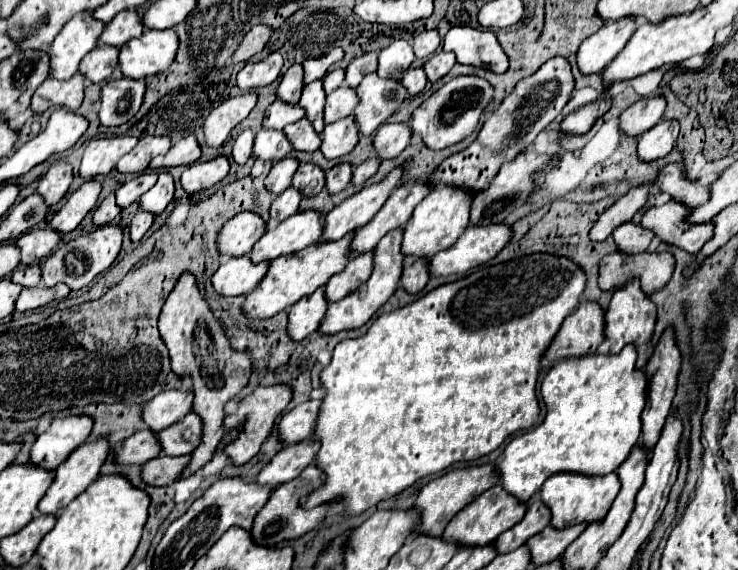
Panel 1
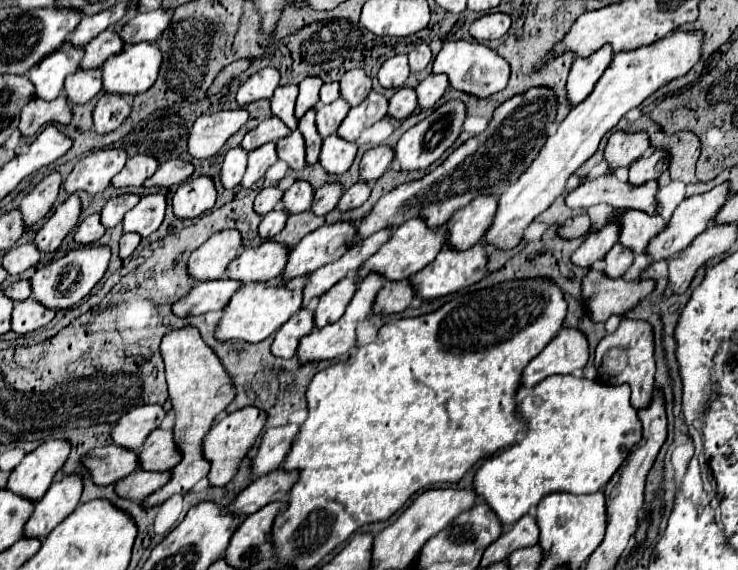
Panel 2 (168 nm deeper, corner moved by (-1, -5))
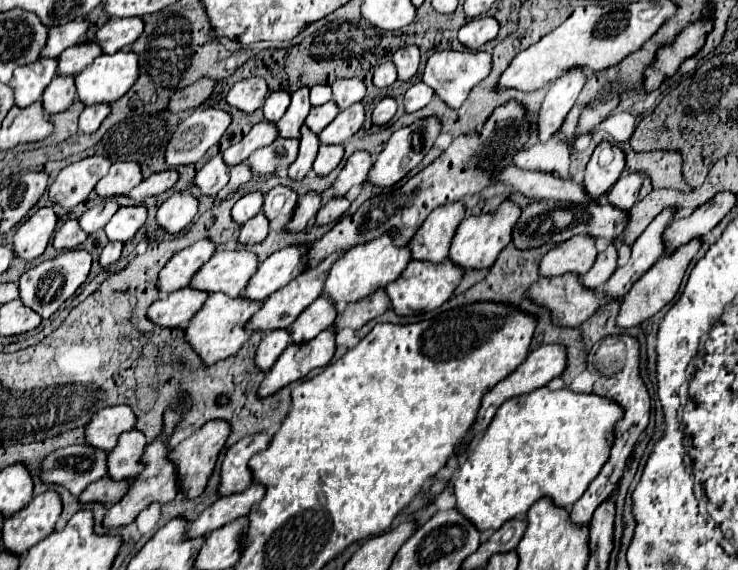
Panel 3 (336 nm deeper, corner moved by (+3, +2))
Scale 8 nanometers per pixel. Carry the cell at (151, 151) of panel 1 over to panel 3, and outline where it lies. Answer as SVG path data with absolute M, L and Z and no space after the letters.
M116 162L110 166L110 172L96 184L96 194L100 198L112 198L128 194L142 182L140 166L136 162Z

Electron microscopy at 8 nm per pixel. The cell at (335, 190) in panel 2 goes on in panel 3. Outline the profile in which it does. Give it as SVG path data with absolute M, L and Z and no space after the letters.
M308 192L298 198L296 210L292 214L292 220L284 226L286 232L302 232L310 220L314 220L316 212L322 206L322 196L318 192Z

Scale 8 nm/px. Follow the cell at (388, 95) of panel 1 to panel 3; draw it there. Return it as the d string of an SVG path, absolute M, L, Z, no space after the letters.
M358 102L346 110L342 110L336 120L328 124L326 130L318 134L320 144L344 144L350 136L354 136L364 124L364 106Z

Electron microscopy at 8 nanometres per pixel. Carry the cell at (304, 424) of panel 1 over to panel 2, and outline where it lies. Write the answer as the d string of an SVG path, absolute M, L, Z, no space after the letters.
M282 425L278 429L268 429L264 433L262 443L260 443L254 463L252 463L256 477L270 473L284 463L288 449L294 443L298 431L300 431L300 425Z

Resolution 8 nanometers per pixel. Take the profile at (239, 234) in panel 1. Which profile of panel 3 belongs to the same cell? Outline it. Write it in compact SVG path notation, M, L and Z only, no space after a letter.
M198 240L192 246L184 248L182 252L174 254L158 276L158 282L156 282L158 292L170 294L180 288L186 288L190 278L194 276L194 272L198 272L198 268L206 260L210 260L210 256L214 252L216 252L216 248L210 240Z

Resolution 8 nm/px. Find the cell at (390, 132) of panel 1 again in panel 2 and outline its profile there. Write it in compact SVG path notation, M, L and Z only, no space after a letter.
M378 145L368 149L360 163L360 179L374 183L380 175L384 175L386 169L390 169L392 161L394 161L394 147Z

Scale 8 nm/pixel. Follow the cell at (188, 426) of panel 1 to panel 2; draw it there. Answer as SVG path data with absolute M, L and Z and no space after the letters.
M158 429L148 435L140 451L140 463L146 471L166 471L178 465L178 445L170 429Z

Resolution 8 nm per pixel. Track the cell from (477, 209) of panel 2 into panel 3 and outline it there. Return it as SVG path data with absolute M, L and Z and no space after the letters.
M456 202L452 206L440 206L424 220L424 224L418 228L414 238L408 242L408 248L412 252L412 260L422 262L444 262L448 256L450 240L466 216L466 208L462 202Z

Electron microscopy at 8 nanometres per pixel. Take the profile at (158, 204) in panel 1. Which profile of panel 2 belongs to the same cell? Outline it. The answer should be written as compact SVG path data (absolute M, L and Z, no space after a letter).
M150 193L140 199L140 203L124 215L124 231L136 231L142 237L154 233L166 213L166 197L162 193Z

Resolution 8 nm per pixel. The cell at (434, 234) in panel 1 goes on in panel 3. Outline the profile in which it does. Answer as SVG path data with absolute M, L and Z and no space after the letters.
M384 234L384 236L380 236L372 242L366 242L366 244L358 244L332 264L328 278L326 278L326 284L322 288L322 296L326 296L334 306L364 300L366 296L374 294L376 290L386 288L386 284L394 282L402 274L402 268L408 266L410 260L412 258L410 258L408 246L396 248L392 244L390 234Z

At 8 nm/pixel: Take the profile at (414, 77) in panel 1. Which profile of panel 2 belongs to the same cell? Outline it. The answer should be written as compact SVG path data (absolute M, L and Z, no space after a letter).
M400 87L394 97L390 99L390 109L388 115L396 117L396 119L406 119L418 105L416 99L416 91L412 87Z

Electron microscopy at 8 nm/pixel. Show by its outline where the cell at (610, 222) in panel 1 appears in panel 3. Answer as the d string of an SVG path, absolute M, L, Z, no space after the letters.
M574 236L564 244L556 244L550 252L546 252L540 260L538 274L542 276L562 276L562 274L578 274L584 276L594 260L596 260L594 238L590 236Z

